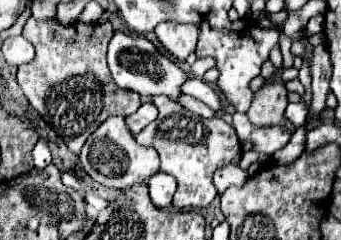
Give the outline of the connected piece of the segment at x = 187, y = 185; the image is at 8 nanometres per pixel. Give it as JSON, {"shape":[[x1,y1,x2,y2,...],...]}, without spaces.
{"shape":[[154,97,152,103,158,107,158,117,152,121,144,133,136,135,136,141,140,145,150,145,160,155,160,171,170,173,178,179,178,189,174,195,174,207,186,209,186,207,208,207,216,193,216,187,212,183,212,173,232,161,238,161,242,155,240,139,232,125,228,125,224,119,202,119,196,117,192,111,184,109,182,105,170,101,168,97]]}

